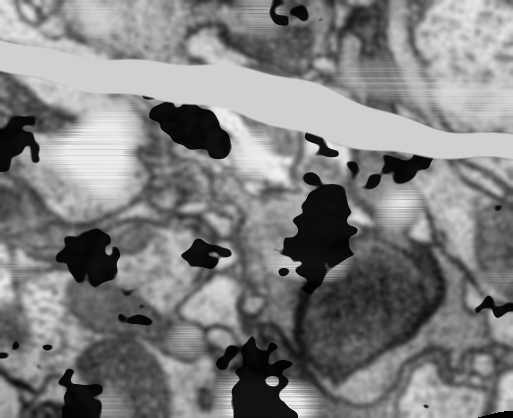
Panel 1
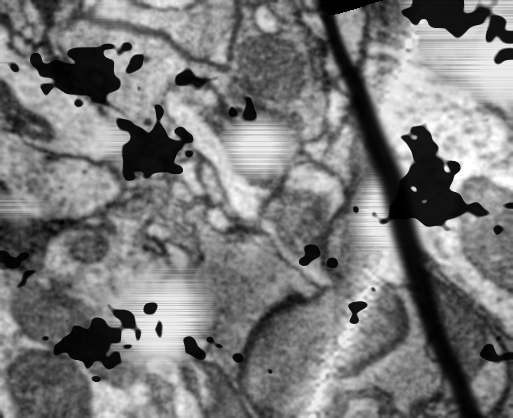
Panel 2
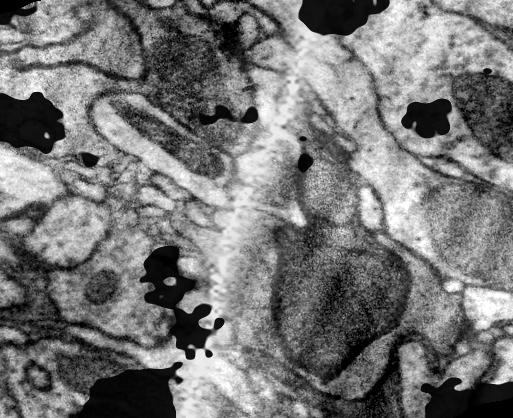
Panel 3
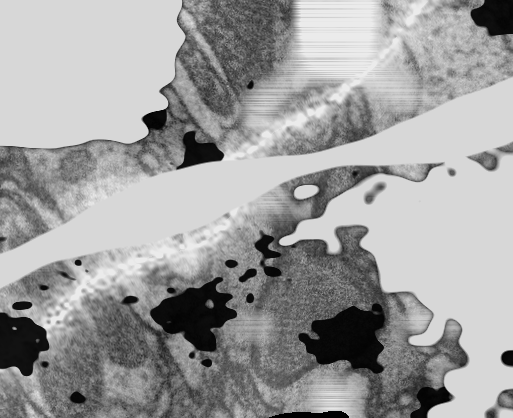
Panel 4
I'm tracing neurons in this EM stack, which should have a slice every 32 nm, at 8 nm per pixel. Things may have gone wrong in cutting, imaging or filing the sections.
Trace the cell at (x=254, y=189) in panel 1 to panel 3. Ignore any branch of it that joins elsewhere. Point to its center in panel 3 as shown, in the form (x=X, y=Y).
(x=193, y=207)

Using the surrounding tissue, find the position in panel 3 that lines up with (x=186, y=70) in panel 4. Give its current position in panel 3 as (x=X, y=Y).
(x=162, y=148)

